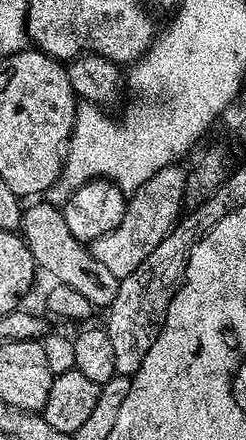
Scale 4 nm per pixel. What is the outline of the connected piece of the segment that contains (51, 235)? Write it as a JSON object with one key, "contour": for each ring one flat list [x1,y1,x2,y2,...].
{"contour":[[34,204,30,208,29,205,22,214,20,235,25,240,35,265,41,271,43,268,51,276,51,281,72,286,72,290,77,290,84,298,88,298,88,302,92,302,95,309,109,309,116,298,120,277,112,274,112,270,108,270,104,262,96,262,96,258,83,241,72,238,72,230,68,230,68,222,64,222,61,207]]}

